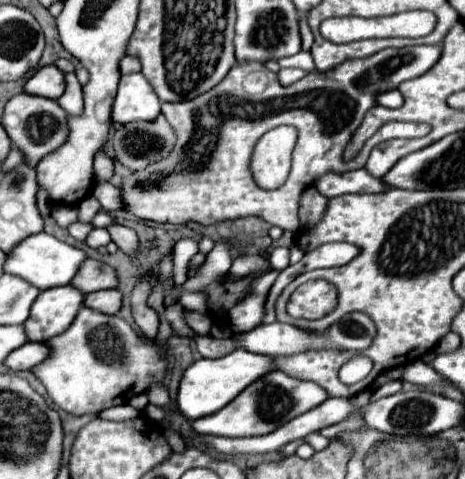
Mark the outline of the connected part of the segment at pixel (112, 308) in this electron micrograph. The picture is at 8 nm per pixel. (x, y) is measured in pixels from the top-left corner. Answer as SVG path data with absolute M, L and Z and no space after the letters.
M99 290L85 296L83 306L103 312L103 314L117 314L121 308L121 292L119 290Z

